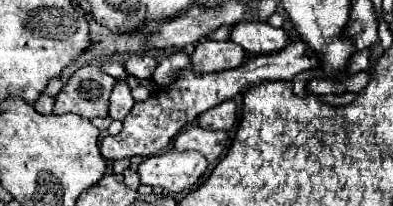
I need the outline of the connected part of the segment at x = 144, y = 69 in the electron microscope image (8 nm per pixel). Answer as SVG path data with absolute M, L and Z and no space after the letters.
M135 53L127 59L125 63L125 69L129 75L135 75L137 79L149 79L153 75L157 67L157 61L145 53Z

